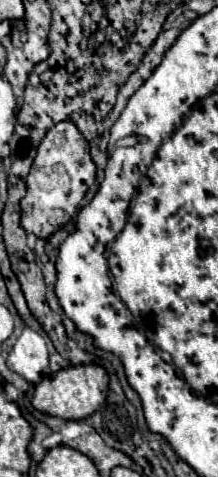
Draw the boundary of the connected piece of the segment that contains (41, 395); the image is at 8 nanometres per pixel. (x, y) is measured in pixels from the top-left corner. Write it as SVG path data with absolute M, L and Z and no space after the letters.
M79 365L61 369L49 377L45 377L33 393L33 407L45 415L53 415L59 419L85 419L97 411L97 407L107 397L107 385L109 377L103 367L97 365Z

